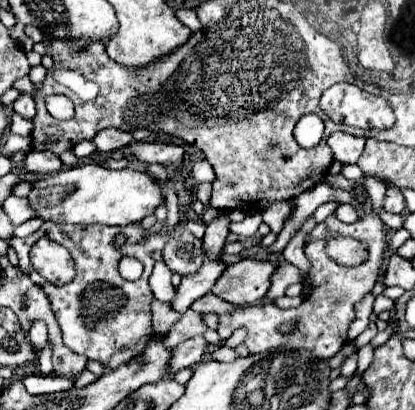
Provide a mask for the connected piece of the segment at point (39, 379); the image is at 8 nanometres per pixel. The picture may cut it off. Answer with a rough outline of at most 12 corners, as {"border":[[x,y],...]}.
{"border":[[26,376],[30,394],[54,394],[72,388],[74,380],[60,376]]}

